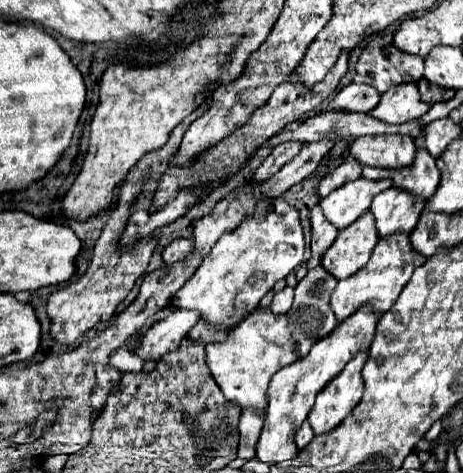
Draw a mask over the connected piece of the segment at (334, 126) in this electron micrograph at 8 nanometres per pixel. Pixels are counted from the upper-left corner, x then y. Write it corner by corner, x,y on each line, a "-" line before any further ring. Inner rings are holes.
324,110
324,112
318,112
314,116
310,116
308,120
304,120
298,128
294,130
284,130
276,136
270,138
270,144
272,146
278,146
282,142
288,142
288,140
298,140
298,142
316,142
316,140
322,140
322,138
328,138
328,136
336,136
338,140
340,138
358,138
358,136
374,136
374,134
408,134
412,138
418,138
422,132
422,126
418,124
418,120
412,120
408,124
400,124
400,126
390,126
390,124
384,124
380,120
372,120
372,116
368,114
354,114
354,112
334,112
334,110

